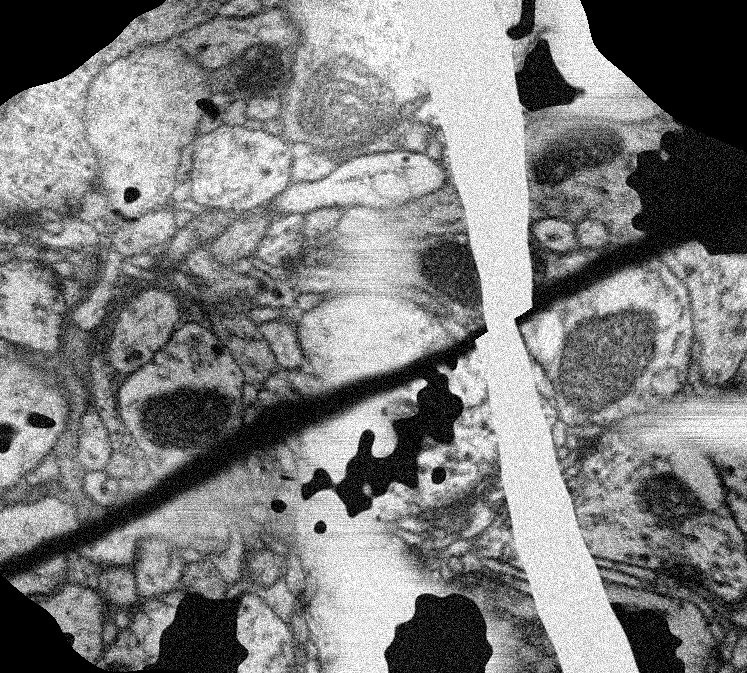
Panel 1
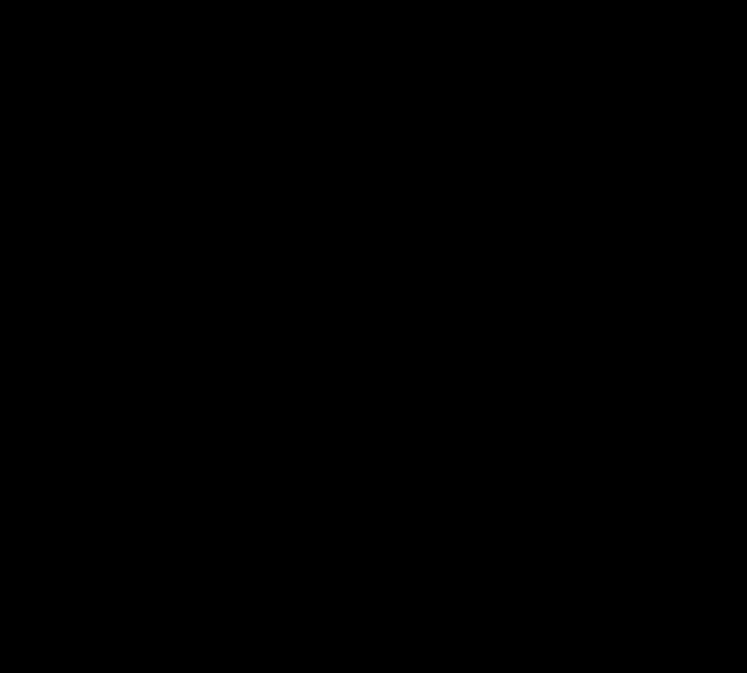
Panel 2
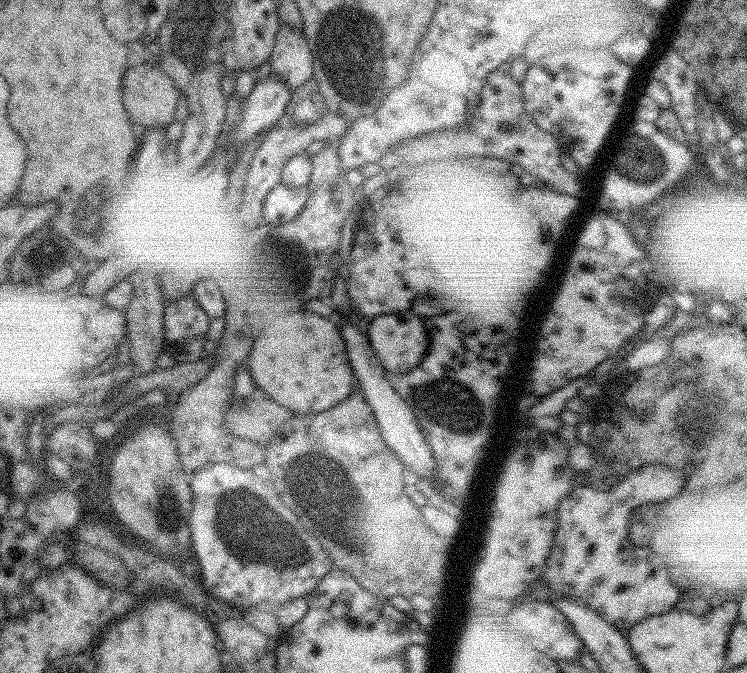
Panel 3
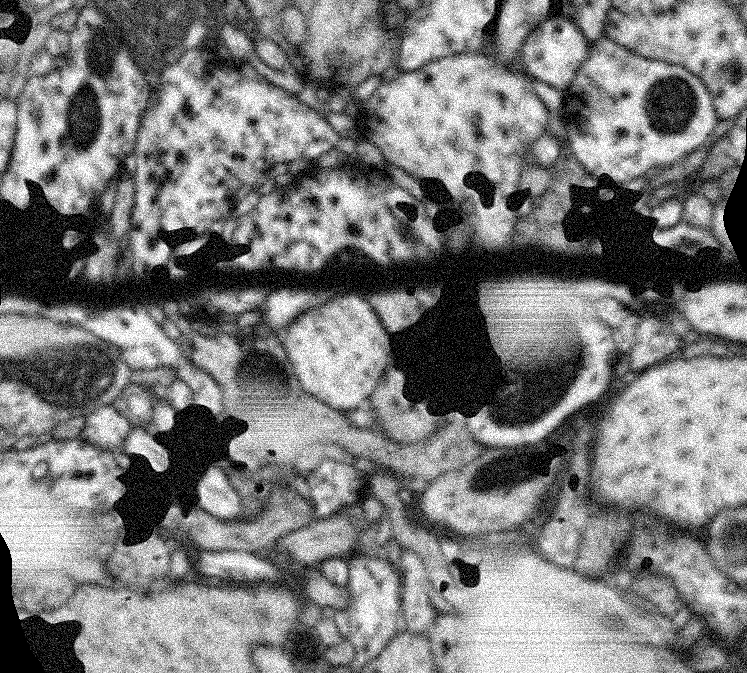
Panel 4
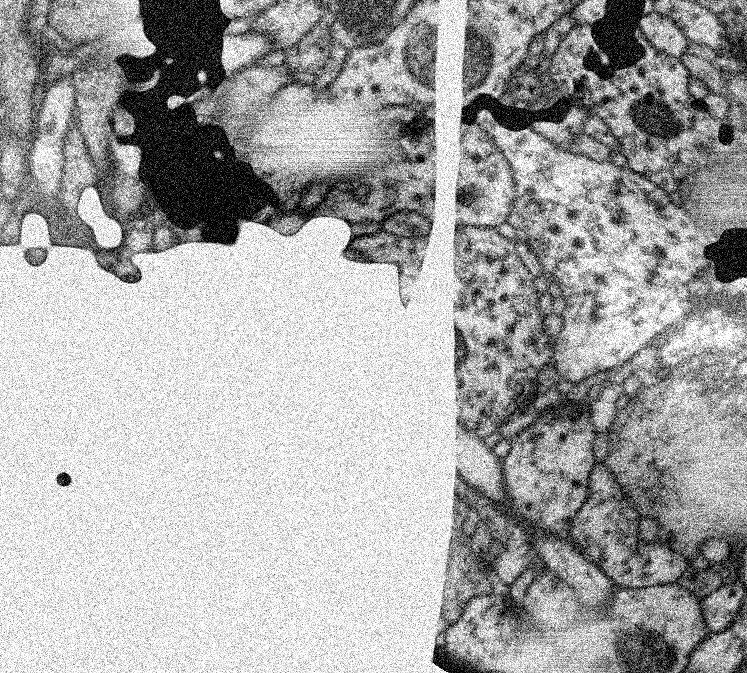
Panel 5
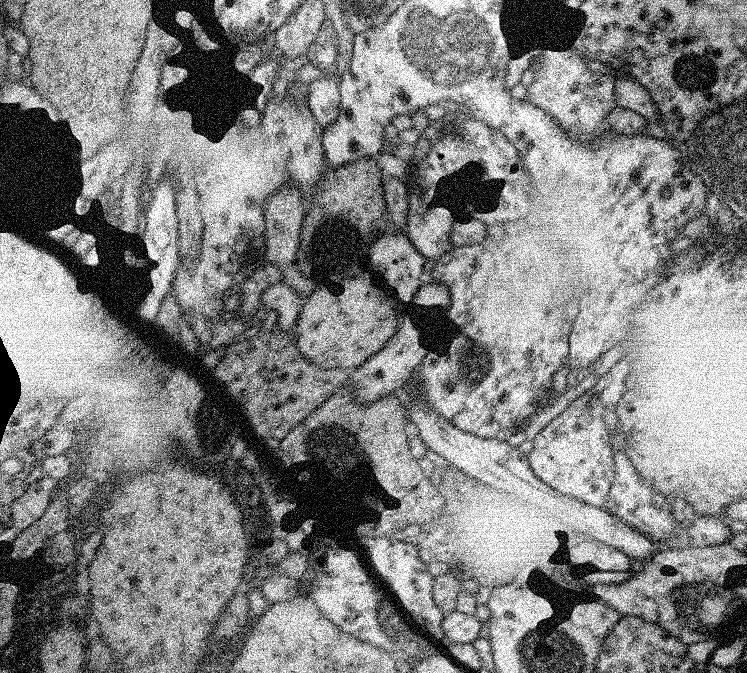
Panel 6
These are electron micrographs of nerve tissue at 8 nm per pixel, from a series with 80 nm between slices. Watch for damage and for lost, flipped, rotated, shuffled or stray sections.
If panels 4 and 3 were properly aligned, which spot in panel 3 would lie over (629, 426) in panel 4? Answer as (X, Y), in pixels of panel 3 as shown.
(172, 611)

